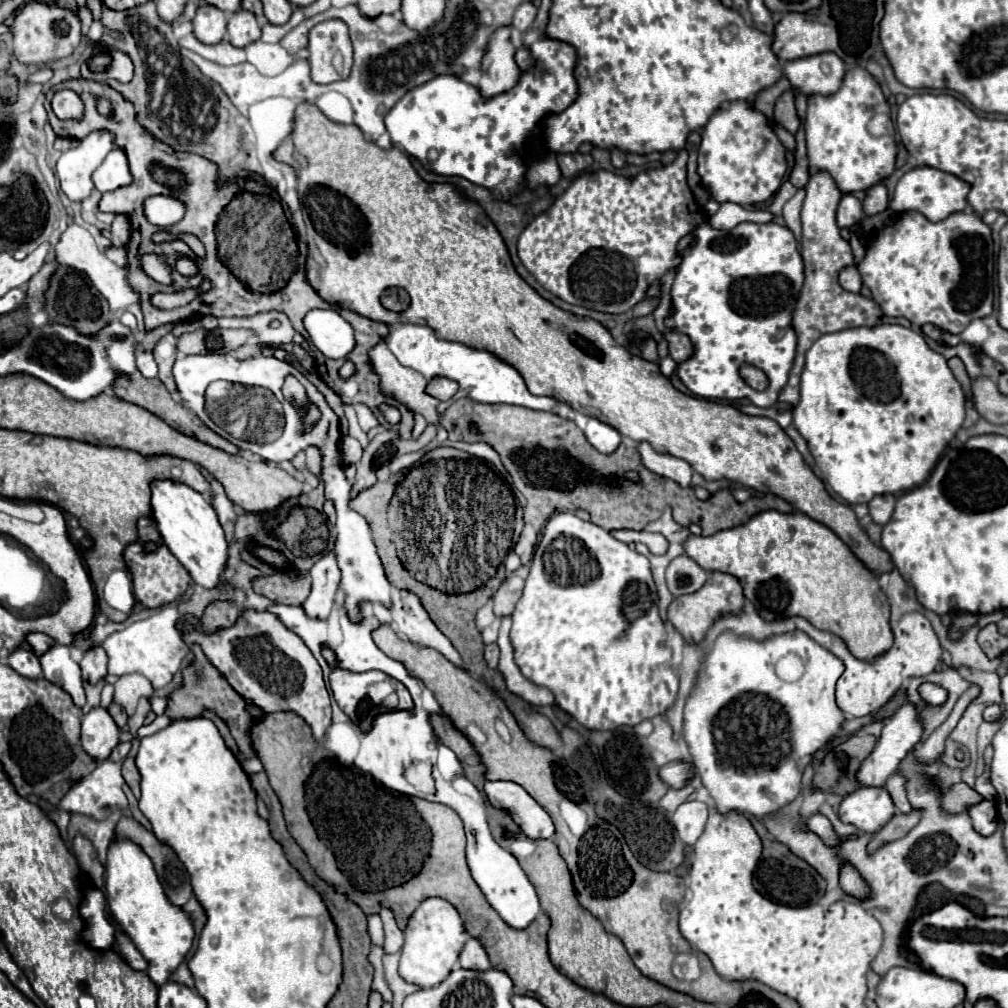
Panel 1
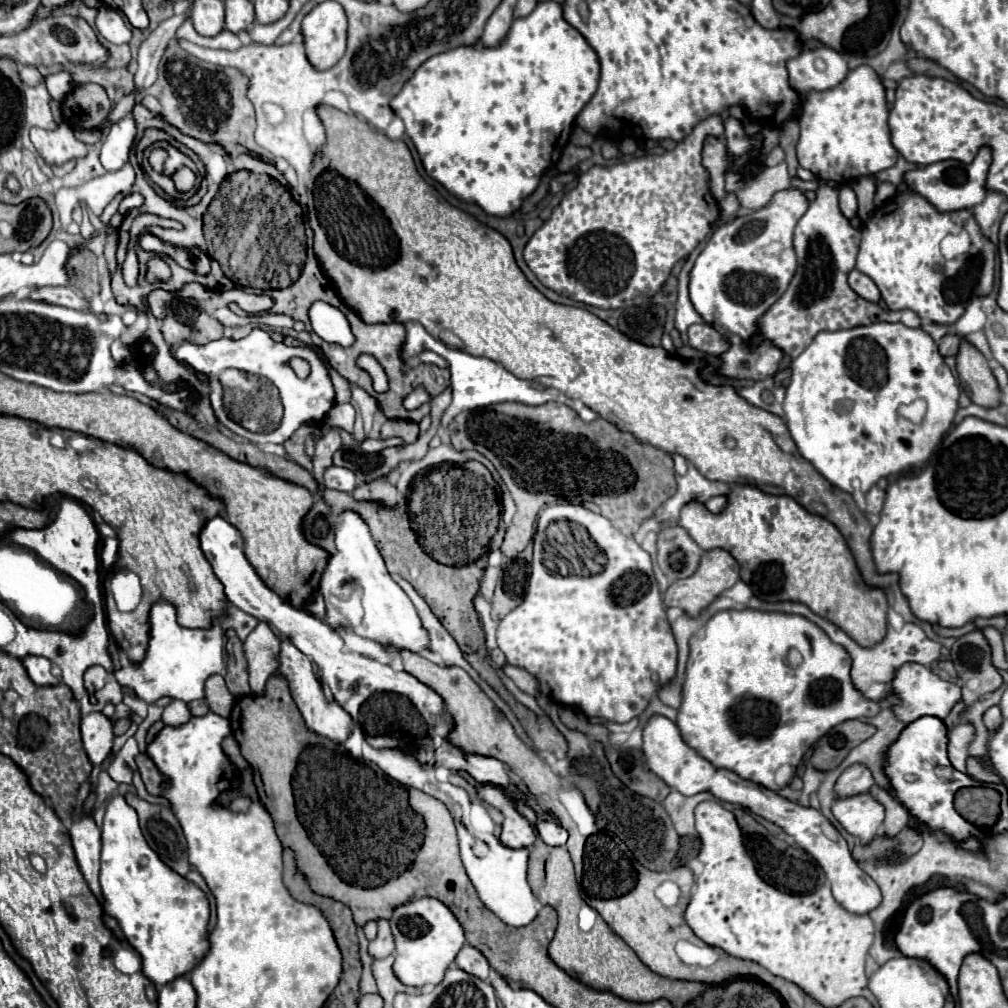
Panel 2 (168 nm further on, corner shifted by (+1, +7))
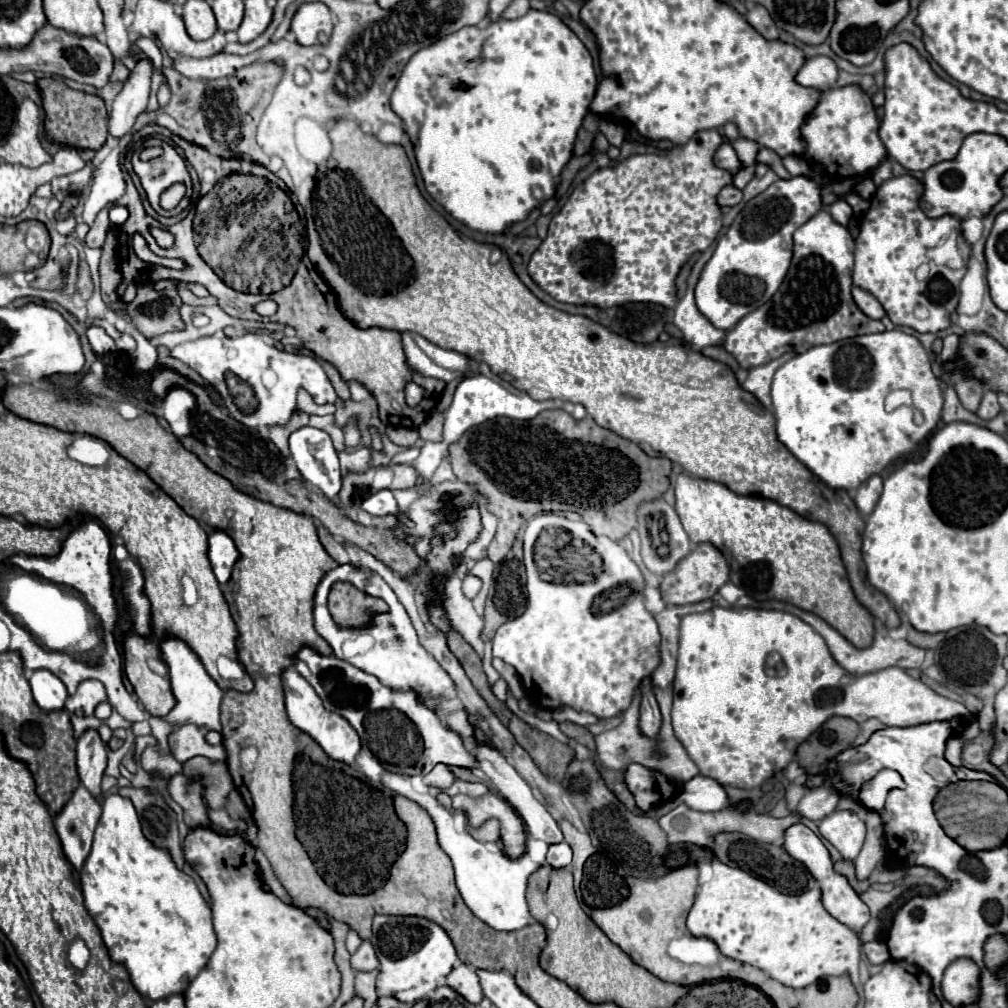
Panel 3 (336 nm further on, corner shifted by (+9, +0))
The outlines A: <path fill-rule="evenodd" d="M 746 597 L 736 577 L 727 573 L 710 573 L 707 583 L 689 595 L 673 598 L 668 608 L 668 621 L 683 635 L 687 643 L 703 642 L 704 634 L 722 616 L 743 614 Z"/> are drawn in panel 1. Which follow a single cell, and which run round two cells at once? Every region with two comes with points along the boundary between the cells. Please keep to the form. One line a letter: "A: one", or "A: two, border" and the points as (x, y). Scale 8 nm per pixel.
A: one

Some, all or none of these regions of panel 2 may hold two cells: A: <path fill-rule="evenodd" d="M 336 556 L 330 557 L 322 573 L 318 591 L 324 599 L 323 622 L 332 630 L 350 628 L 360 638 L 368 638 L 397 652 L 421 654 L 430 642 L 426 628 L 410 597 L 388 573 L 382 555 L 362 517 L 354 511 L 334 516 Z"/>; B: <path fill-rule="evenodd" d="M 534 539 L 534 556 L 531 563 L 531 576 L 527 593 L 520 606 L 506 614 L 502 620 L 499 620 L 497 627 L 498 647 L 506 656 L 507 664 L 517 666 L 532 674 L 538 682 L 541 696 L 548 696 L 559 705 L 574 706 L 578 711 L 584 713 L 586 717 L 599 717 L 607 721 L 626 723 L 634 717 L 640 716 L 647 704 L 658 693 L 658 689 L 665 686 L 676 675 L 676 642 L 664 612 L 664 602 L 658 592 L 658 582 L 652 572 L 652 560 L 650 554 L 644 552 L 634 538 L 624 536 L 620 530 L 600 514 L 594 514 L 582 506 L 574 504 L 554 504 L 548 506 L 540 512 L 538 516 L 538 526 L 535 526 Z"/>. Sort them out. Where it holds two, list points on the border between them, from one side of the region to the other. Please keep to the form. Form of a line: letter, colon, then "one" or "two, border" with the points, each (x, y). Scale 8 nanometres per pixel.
A: one
B: one

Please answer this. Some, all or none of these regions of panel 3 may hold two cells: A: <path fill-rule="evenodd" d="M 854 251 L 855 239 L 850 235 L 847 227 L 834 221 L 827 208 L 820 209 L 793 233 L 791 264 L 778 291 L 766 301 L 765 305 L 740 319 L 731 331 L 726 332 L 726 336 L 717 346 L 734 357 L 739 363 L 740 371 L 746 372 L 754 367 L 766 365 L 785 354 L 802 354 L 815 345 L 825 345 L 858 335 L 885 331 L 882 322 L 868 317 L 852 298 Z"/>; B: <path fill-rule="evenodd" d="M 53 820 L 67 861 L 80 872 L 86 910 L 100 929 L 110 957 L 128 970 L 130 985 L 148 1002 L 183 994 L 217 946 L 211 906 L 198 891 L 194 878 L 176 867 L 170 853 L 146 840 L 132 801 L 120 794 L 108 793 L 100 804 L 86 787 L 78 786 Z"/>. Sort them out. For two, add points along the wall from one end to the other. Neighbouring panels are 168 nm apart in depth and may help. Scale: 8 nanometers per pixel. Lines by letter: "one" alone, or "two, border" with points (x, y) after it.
A: one
B: two, border (101, 804), (101, 812), (95, 826), (91, 847), (80, 872)

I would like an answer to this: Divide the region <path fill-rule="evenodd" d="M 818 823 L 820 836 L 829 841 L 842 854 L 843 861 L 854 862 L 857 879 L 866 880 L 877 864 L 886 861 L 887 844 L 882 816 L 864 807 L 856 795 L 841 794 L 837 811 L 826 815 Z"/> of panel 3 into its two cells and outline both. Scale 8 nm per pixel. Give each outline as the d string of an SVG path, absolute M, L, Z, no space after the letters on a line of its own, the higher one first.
M841 794L838 809L854 811L866 823L865 843L858 858L853 861L856 878L866 880L873 873L877 864L887 859L887 844L882 816L878 812L864 807L856 795Z
M839 810L818 822L820 836L841 853L843 861L854 861L865 843L866 823L854 811Z

